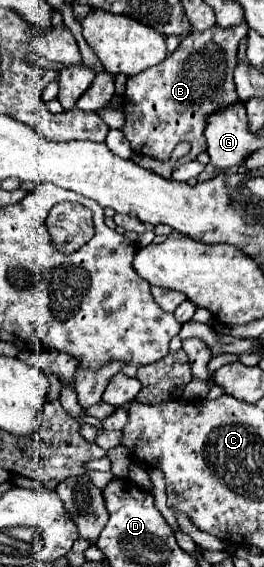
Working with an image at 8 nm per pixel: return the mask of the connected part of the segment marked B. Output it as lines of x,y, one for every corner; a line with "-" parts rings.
247,23
237,27
211,27
203,33
189,33
181,39
181,45
175,53
171,53
163,63
149,67
147,71
127,77
125,95
123,95
123,135
129,141
135,153
169,161
171,151
181,143
191,143
191,153
181,157
175,167
181,167
187,161
197,159
201,151
205,151
205,125
207,115
219,111
219,107
229,107
231,103
239,103
239,95
233,83
233,69
237,65
237,47
239,41
247,35

